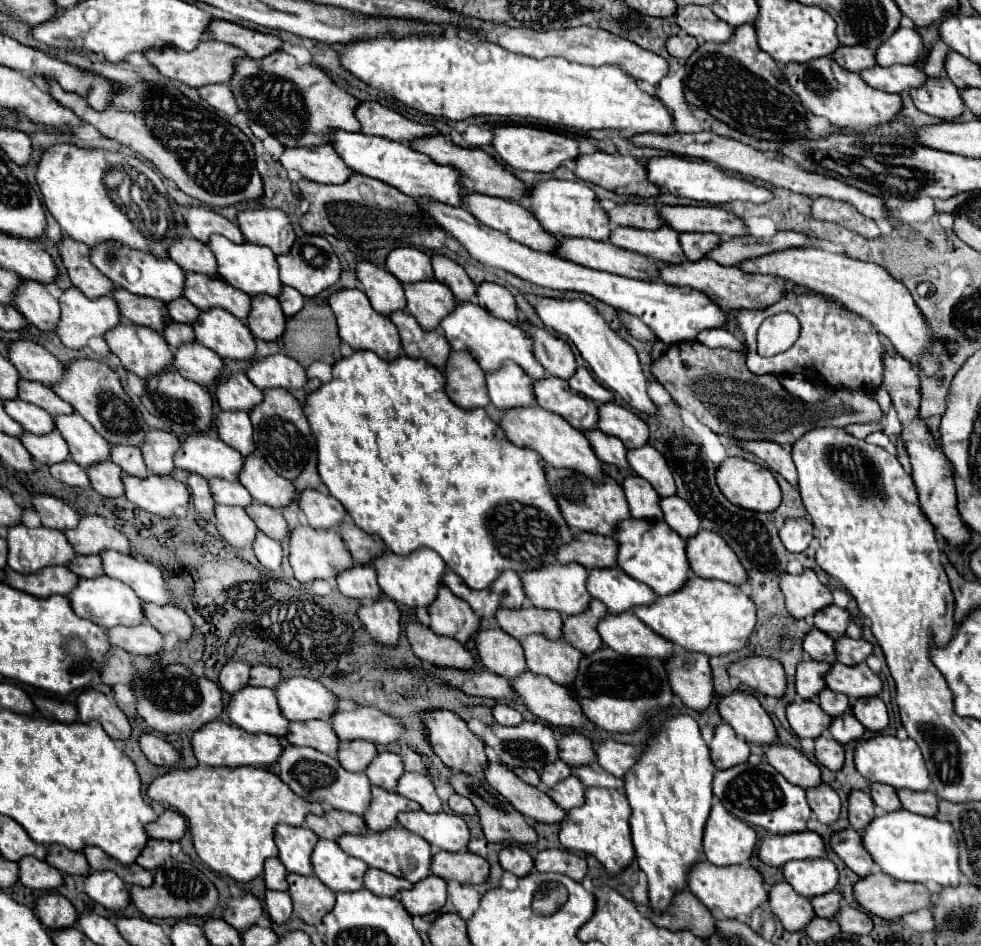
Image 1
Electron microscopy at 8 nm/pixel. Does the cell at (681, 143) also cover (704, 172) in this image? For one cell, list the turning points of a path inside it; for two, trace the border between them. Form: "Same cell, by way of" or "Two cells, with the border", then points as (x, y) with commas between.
Two cells, with the border (663, 154), (707, 161), (724, 169), (724, 171), (728, 171), (730, 174), (740, 175), (740, 177), (755, 180), (773, 188)

